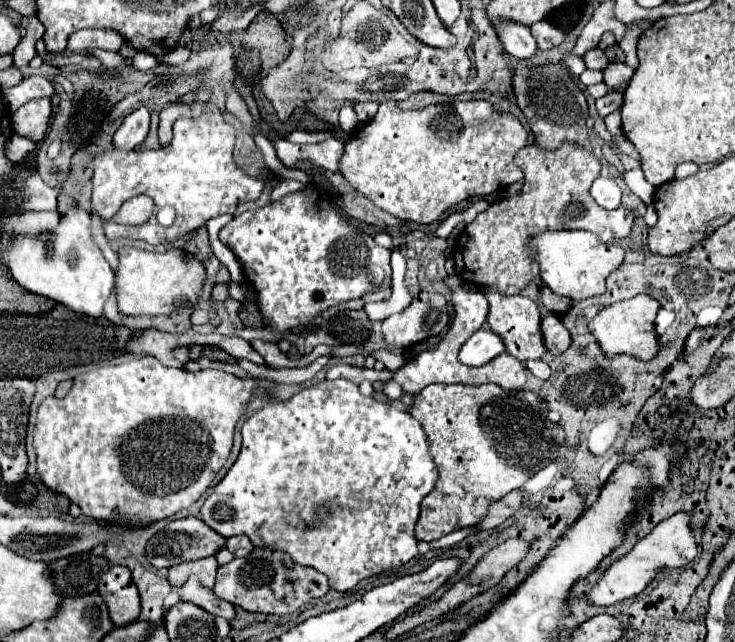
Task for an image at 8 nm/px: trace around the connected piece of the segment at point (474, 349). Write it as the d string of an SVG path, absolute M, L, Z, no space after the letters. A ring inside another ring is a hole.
M483 326L481 330L473 332L461 346L459 362L467 366L483 366L499 356L503 350L503 340L493 330L487 330L487 326Z

